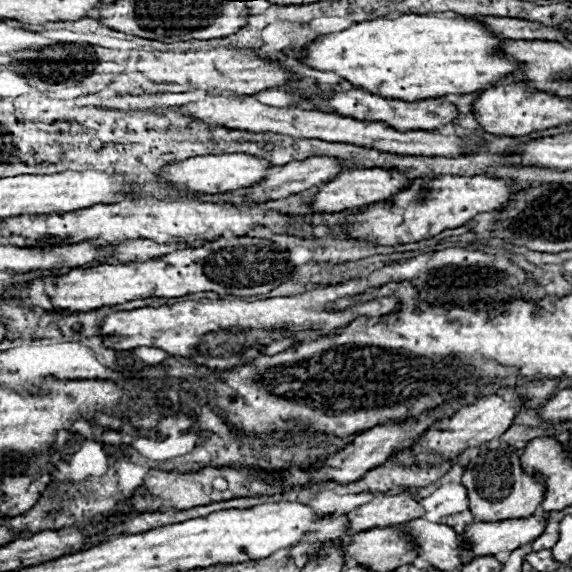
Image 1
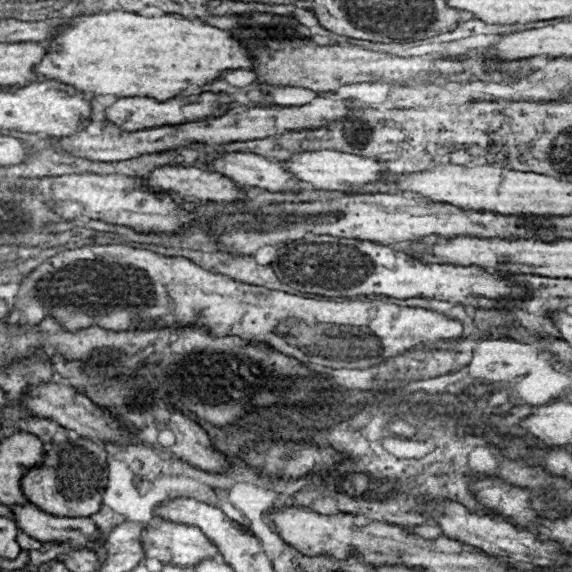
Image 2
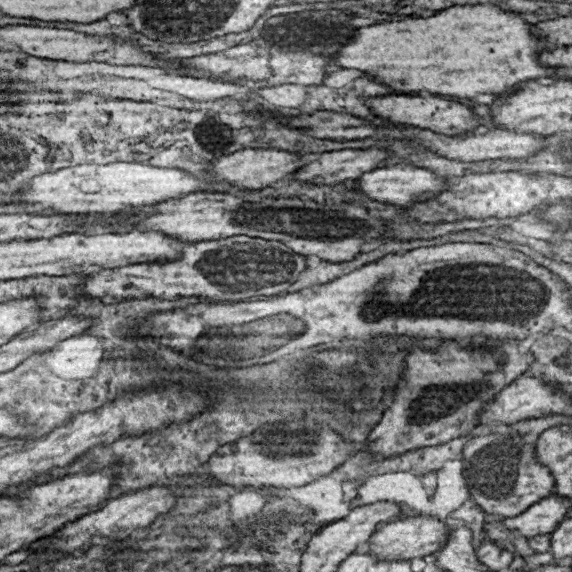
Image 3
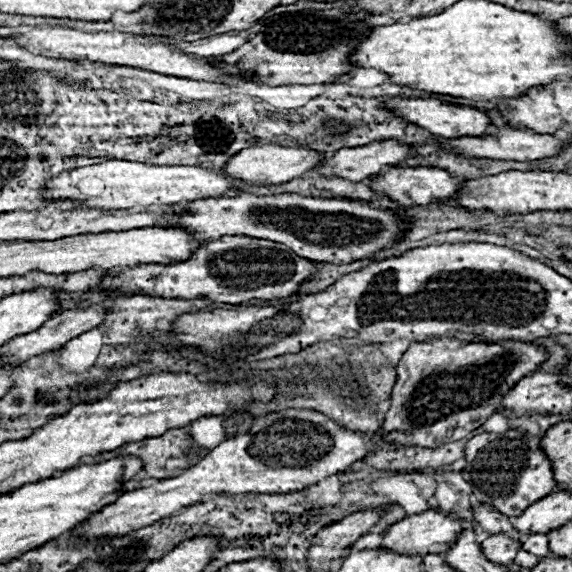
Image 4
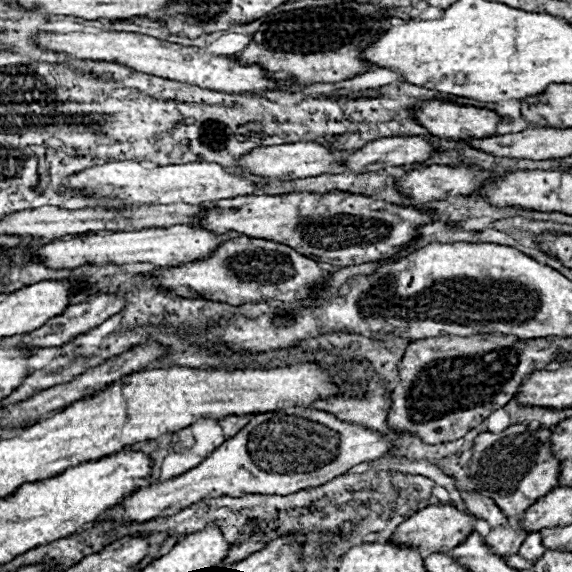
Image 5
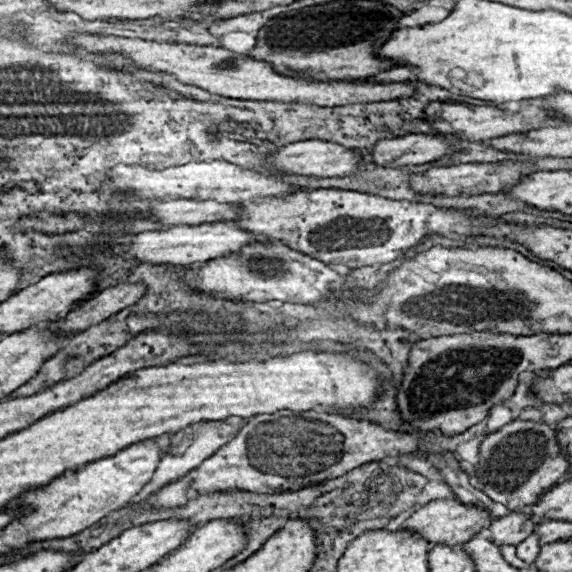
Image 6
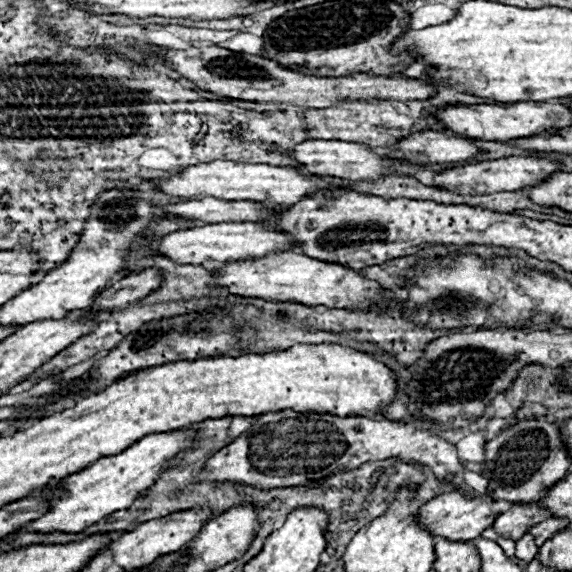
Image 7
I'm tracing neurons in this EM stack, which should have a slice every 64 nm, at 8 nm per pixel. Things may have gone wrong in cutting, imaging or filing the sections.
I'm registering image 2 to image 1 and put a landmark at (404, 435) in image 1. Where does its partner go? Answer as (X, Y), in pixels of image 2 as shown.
(167, 435)

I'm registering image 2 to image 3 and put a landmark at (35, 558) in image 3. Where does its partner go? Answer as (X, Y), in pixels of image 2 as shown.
(536, 558)

